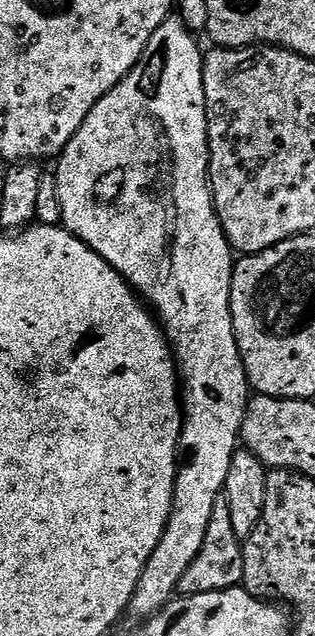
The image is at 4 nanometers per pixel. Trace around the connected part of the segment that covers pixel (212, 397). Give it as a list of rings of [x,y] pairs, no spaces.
[[[171,16],[152,32],[152,40],[144,48],[140,60],[128,72],[128,76],[108,96],[104,96],[88,112],[80,132],[72,136],[72,140],[62,151],[57,159],[56,181],[58,183],[58,199],[62,209],[61,225],[69,234],[76,236],[92,252],[96,252],[134,289],[134,293],[142,299],[143,303],[156,315],[157,321],[162,327],[167,342],[170,344],[172,357],[180,379],[180,401],[182,404],[182,431],[178,440],[178,475],[174,481],[174,495],[172,496],[172,512],[168,516],[168,524],[164,528],[164,534],[160,536],[160,544],[156,544],[156,552],[148,556],[148,564],[140,572],[140,580],[132,592],[132,600],[128,607],[129,617],[145,620],[153,614],[158,614],[178,594],[178,584],[184,572],[192,565],[192,560],[200,556],[200,548],[204,548],[204,536],[208,536],[208,523],[212,516],[212,508],[216,508],[216,500],[223,497],[228,480],[228,468],[232,464],[232,456],[240,448],[242,436],[242,424],[246,409],[252,397],[250,381],[246,375],[246,369],[240,356],[240,348],[236,344],[236,332],[232,324],[232,308],[230,297],[232,296],[232,276],[236,265],[236,255],[230,249],[230,241],[222,231],[222,225],[218,219],[218,213],[214,211],[214,198],[210,195],[210,145],[208,144],[208,120],[206,119],[206,101],[204,100],[204,68],[202,59],[204,50],[198,47],[199,39],[191,34],[184,20],[177,16]]]

